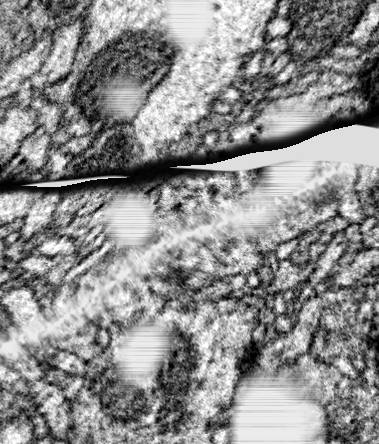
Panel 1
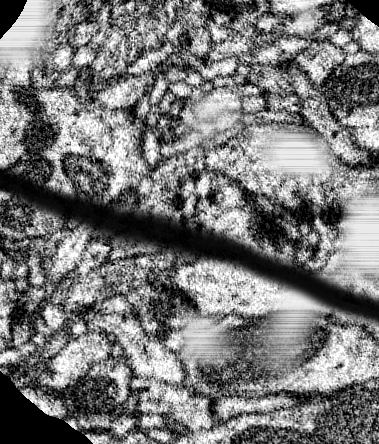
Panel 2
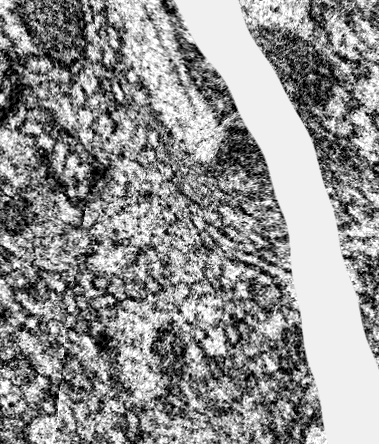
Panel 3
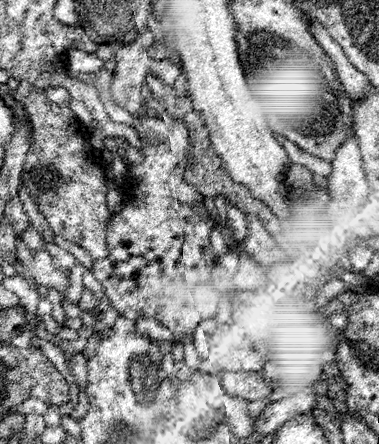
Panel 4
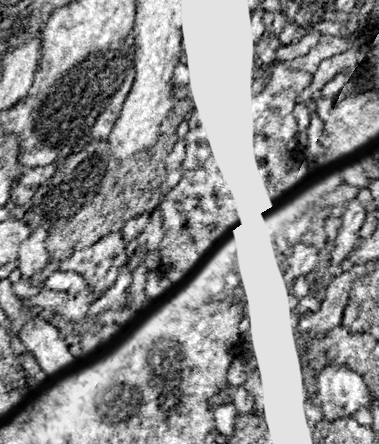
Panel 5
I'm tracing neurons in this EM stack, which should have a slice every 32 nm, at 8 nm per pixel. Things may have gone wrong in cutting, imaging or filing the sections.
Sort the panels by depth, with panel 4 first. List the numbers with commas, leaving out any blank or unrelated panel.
4, 2, 3, 1, 5

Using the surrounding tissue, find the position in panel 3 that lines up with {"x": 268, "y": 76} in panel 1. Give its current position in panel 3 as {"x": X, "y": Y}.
{"x": 103, "y": 51}

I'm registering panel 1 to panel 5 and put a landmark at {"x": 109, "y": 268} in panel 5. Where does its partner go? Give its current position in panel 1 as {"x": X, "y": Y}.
{"x": 99, "y": 234}

